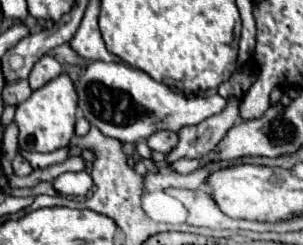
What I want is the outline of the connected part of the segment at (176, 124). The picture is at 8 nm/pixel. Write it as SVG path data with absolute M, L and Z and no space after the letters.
M94 61L86 67L86 71L82 73L82 77L76 83L76 91L78 91L78 107L84 113L84 117L96 125L104 135L120 139L122 143L136 143L142 139L148 139L150 135L158 133L158 131L174 131L178 133L182 127L188 125L198 125L204 119L218 115L224 107L226 107L226 99L220 97L218 93L206 93L206 95L192 95L188 97L184 91L168 87L164 83L154 81L148 73L140 71L140 69L132 69L124 63L106 63L106 61Z

